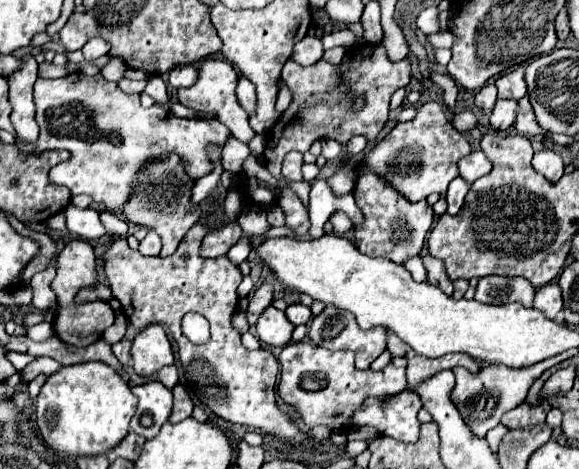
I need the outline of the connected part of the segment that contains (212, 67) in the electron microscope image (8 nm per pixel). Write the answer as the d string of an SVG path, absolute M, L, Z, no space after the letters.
M205 59L199 65L199 81L193 87L189 87L189 89L177 89L177 99L185 107L191 107L191 109L195 109L195 111L199 111L203 115L219 119L223 125L229 127L229 131L239 141L249 143L255 137L255 133L249 127L247 113L243 111L243 107L239 105L237 97L235 97L237 81L239 81L239 75L237 75L237 71L235 71L235 67L231 63L227 63L223 59Z

